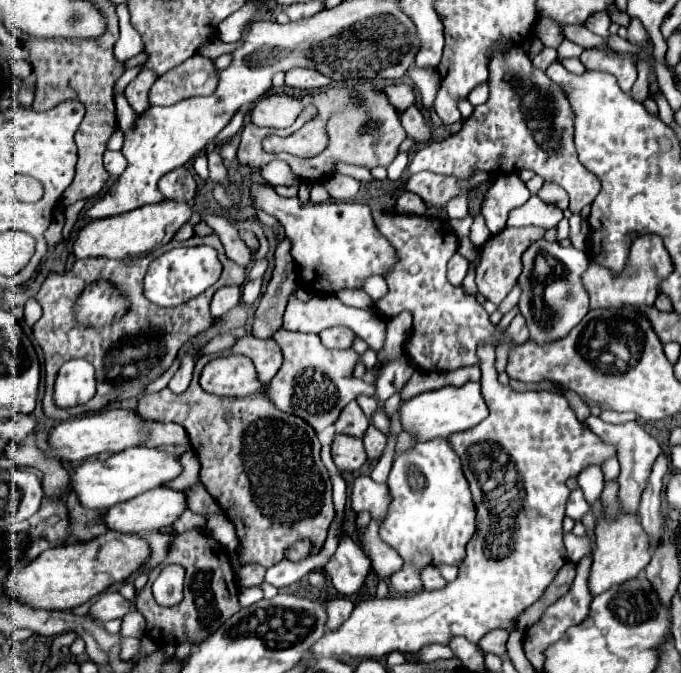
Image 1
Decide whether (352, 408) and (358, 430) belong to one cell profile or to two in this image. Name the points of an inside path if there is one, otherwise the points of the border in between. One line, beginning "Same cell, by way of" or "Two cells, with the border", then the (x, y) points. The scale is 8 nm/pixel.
Same cell, by way of (357, 427)

